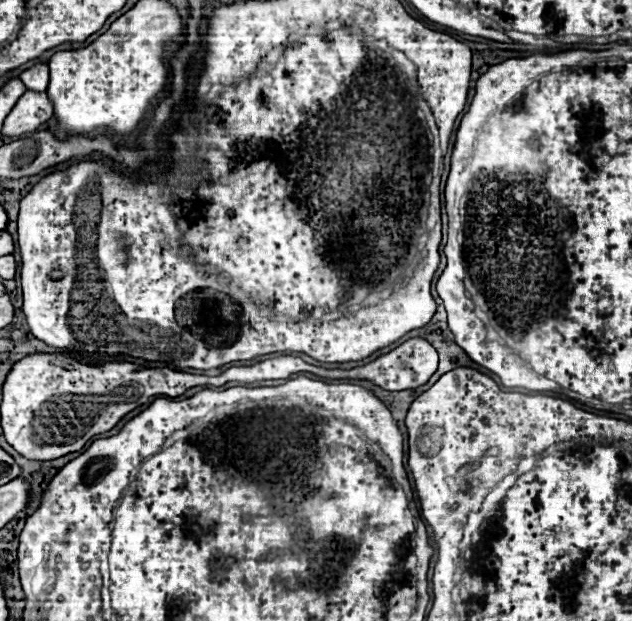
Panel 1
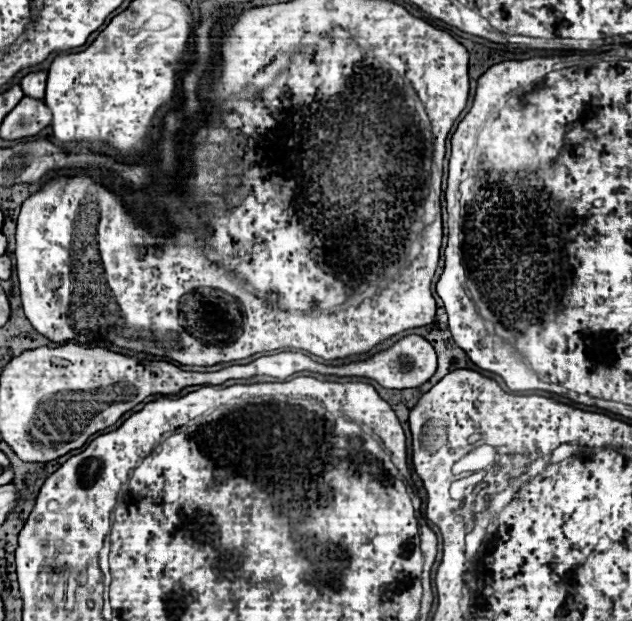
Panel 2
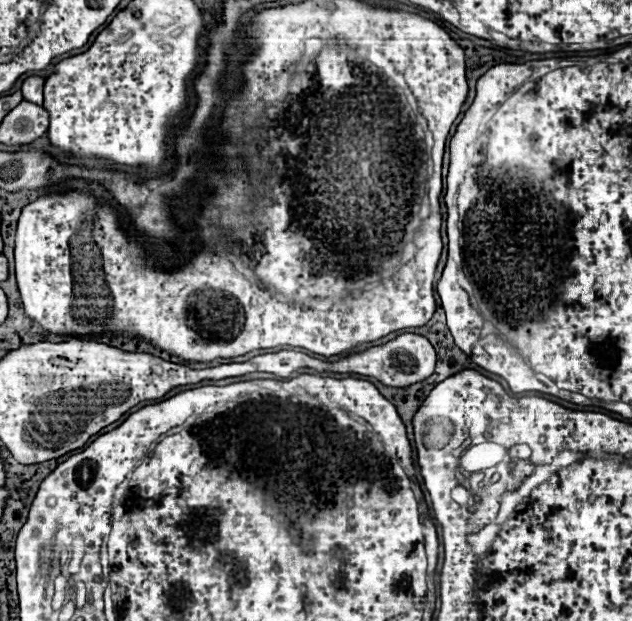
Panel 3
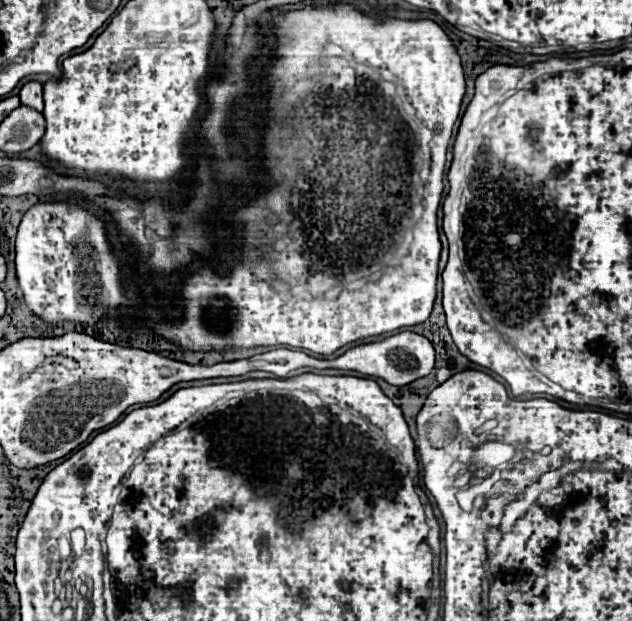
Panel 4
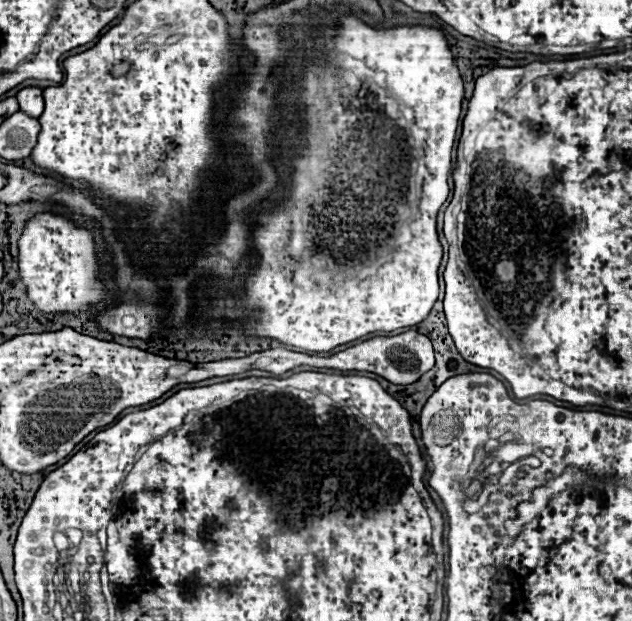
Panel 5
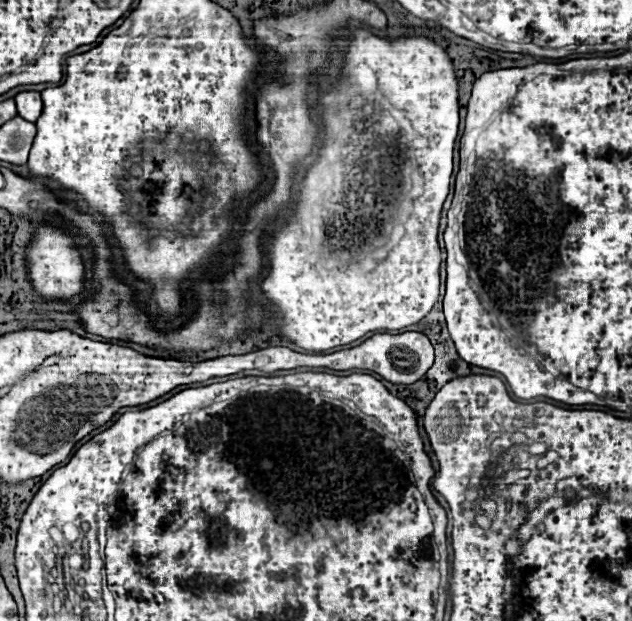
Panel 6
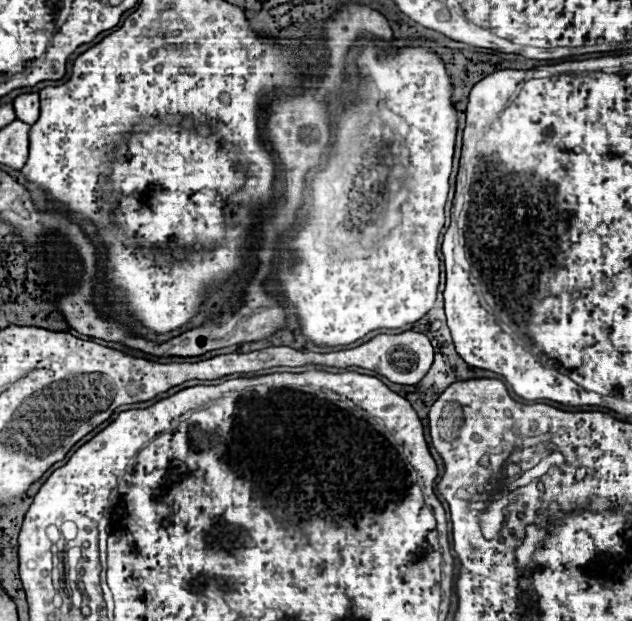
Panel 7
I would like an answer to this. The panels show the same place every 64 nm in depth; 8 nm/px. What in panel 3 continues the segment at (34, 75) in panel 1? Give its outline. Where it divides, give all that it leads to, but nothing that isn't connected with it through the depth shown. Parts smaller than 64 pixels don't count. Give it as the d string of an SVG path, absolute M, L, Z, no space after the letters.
M30 76L24 80L22 84L22 96L28 100L28 102L34 102L38 106L42 106L42 88L44 88L44 80L42 76Z

